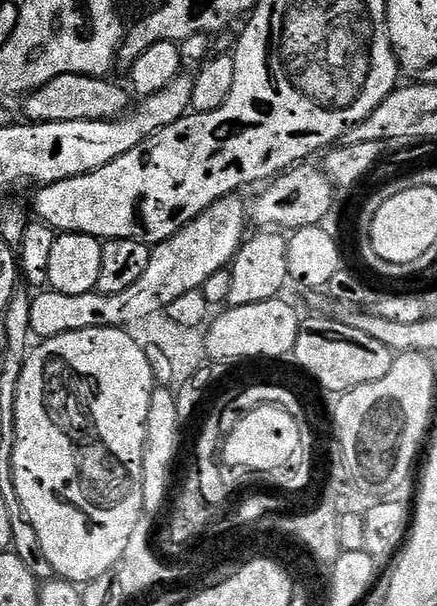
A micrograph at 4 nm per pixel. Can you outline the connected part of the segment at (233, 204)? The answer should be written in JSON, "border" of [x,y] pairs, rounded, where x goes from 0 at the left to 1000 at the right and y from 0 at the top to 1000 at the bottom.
{"border":[[[549,318],[522,320],[515,327],[492,330],[453,360],[437,363],[400,389],[373,396],[341,414],[336,449],[291,475],[291,482],[261,485],[183,485],[153,488],[133,479],[114,477],[87,483],[87,492],[71,497],[69,546],[87,559],[126,556],[130,551],[176,548],[183,543],[213,543],[229,538],[293,541],[336,521],[355,521],[384,513],[391,495],[410,495],[419,482],[437,482],[467,474],[492,449],[517,444],[531,434],[554,399],[565,391],[565,333]]]}

